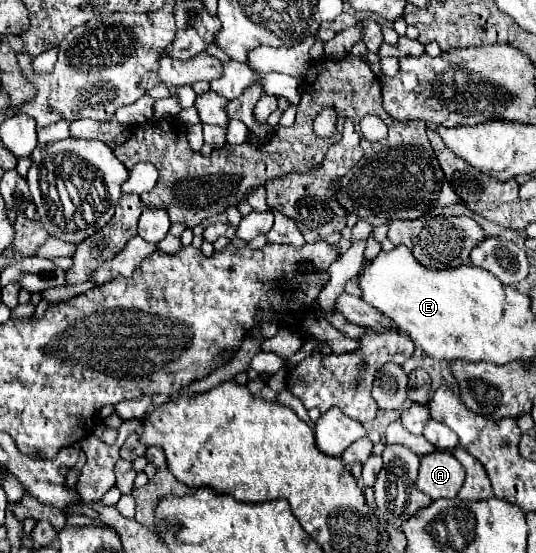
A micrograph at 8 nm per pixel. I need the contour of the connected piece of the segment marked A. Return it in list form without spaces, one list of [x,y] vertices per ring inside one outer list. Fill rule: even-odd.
[[[432,452],[420,458],[416,484],[432,500],[454,498],[464,484],[464,468],[452,454]]]

